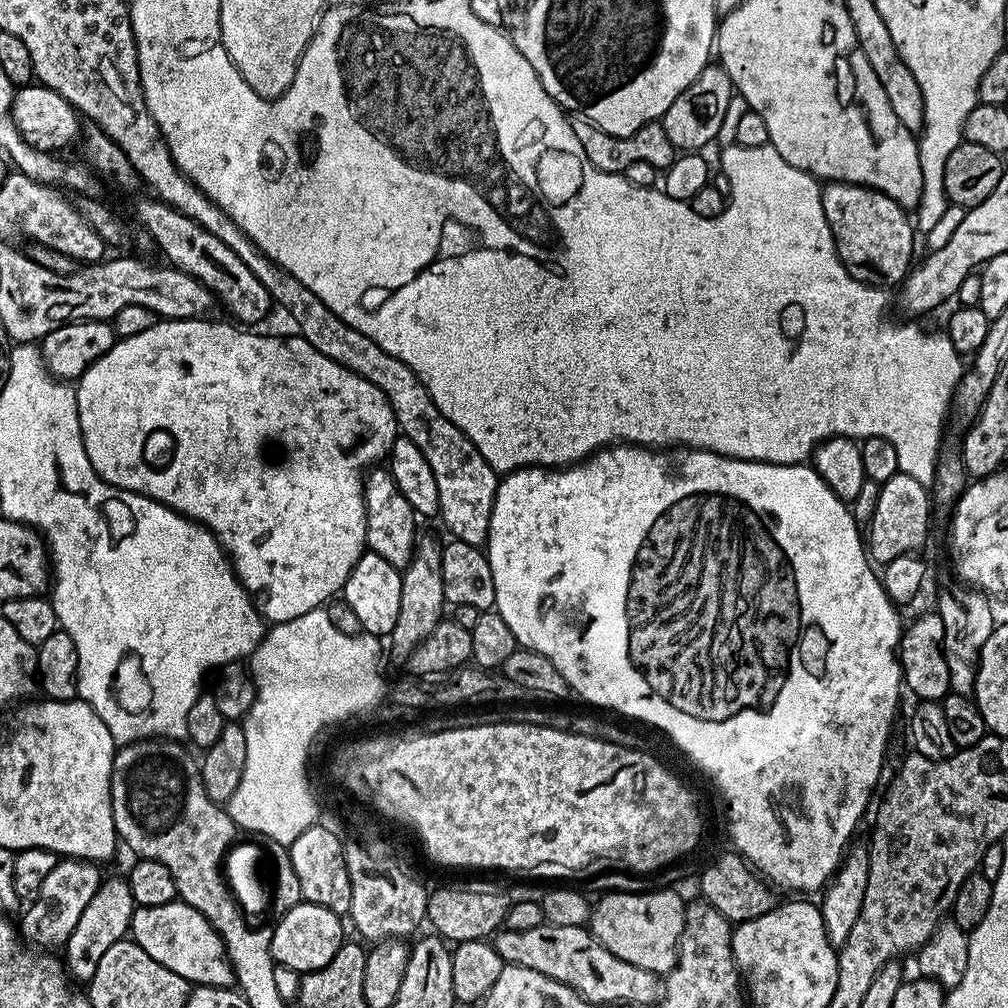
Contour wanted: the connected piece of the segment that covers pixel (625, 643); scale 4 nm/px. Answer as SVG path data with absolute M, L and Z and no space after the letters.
M619 443L602 448L587 460L567 468L517 468L515 472L507 473L496 485L486 555L490 562L490 574L494 574L494 598L496 599L494 610L500 615L502 622L510 626L510 634L514 634L519 647L534 650L542 654L542 658L550 658L550 662L554 662L554 666L558 669L558 674L566 678L569 689L575 695L577 692L586 703L597 704L600 708L609 708L612 712L621 712L632 720L641 720L642 723L665 732L716 783L717 790L724 795L724 800L728 803L728 832L732 835L733 844L731 847L743 856L769 885L792 892L788 894L808 894L804 892L816 891L819 893L827 885L828 881L840 871L840 865L843 864L845 855L853 843L852 835L855 834L856 827L859 826L860 819L868 808L868 803L870 803L869 808L873 803L872 791L875 790L876 783L884 772L884 755L888 752L888 739L891 738L892 727L896 724L896 711L900 708L900 692L902 693L902 673L898 655L902 623L900 624L901 609L893 604L892 599L886 594L884 581L878 575L866 551L862 528L856 524L851 507L841 500L840 495L821 478L811 463L767 464L730 458L701 448L669 446L657 450Z

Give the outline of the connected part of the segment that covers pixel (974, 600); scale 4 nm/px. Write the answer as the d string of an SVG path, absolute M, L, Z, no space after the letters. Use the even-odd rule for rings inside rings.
M963 582L955 583L948 584L941 590L934 608L942 618L944 653L946 667L950 669L952 691L960 696L972 696L982 646L986 646L986 638L990 638L990 634L996 629L998 616L992 613L993 601L979 588L971 587Z

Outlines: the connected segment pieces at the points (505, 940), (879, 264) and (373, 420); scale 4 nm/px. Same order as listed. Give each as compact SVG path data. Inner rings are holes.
M547 922L534 926L534 930L501 930L495 933L494 943L498 954L505 964L526 966L526 970L538 970L538 974L546 974L546 978L554 978L566 986L570 986L589 1005L592 1004L652 1004L658 1000L658 976L655 972L647 972L638 966L630 966L630 962L622 962L622 958L614 958L602 942L598 942L591 931L584 926L558 926Z
M831 182L825 183L822 188L822 210L826 210L826 222L830 222L830 234L834 234L834 242L842 262L846 266L846 270L854 278L858 278L867 284L878 284L881 286L896 286L903 281L913 267L914 259L912 260L912 251L916 248L916 236L912 233L912 224L908 221L909 213L902 206L898 206L898 202L894 198L890 198L886 194L882 194L873 188L863 188L857 184L834 184Z
M197 318L194 320L157 319L156 324L150 326L150 330L142 330L142 334L119 337L116 344L110 346L110 350L106 350L106 354L102 354L102 358L98 358L94 361L93 364L78 377L74 387L76 389L76 401L78 402L78 422L82 426L82 442L86 446L86 458L90 458L90 466L94 466L94 470L97 474L110 486L121 488L122 490L130 490L131 492L141 492L143 496L148 496L152 500L162 502L166 506L173 508L175 512L180 512L183 516L189 516L192 520L196 520L198 523L204 525L205 528L209 528L211 532L215 532L217 542L224 547L224 551L228 553L228 558L232 562L232 569L236 571L236 577L239 578L242 587L251 595L256 609L260 611L260 615L264 617L265 621L271 622L272 624L290 622L294 618L302 618L302 614L306 614L310 610L327 605L329 601L343 589L344 583L350 578L350 570L354 570L358 558L364 555L366 551L364 478L369 469L379 465L381 461L387 457L388 453L392 451L392 447L398 435L396 415L392 409L392 404L386 398L386 394L382 394L382 390L378 390L378 386L374 386L374 382L370 382L358 374L346 370L346 366L338 366L338 362L334 362L334 358L326 358L326 354L322 354L319 350L314 350L314 346L310 346L310 342L306 342L303 336L299 334L291 334L292 336L263 336L260 330L249 330L247 327L237 326L232 322L223 324L220 320L208 319L209 318ZM160 432L165 432L165 434L172 439L172 457L169 458L168 464L163 464L160 460L155 461L150 456L152 442L159 436Z

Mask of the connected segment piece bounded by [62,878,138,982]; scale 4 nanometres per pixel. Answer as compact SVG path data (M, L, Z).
M105 879L101 883L94 898L90 898L86 910L82 910L82 918L78 918L78 926L74 926L74 934L70 934L62 949L62 959L73 981L87 982L94 978L94 970L98 970L98 961L104 957L106 950L110 950L114 942L123 940L129 935L132 915L137 907L134 894L130 894L127 879Z

